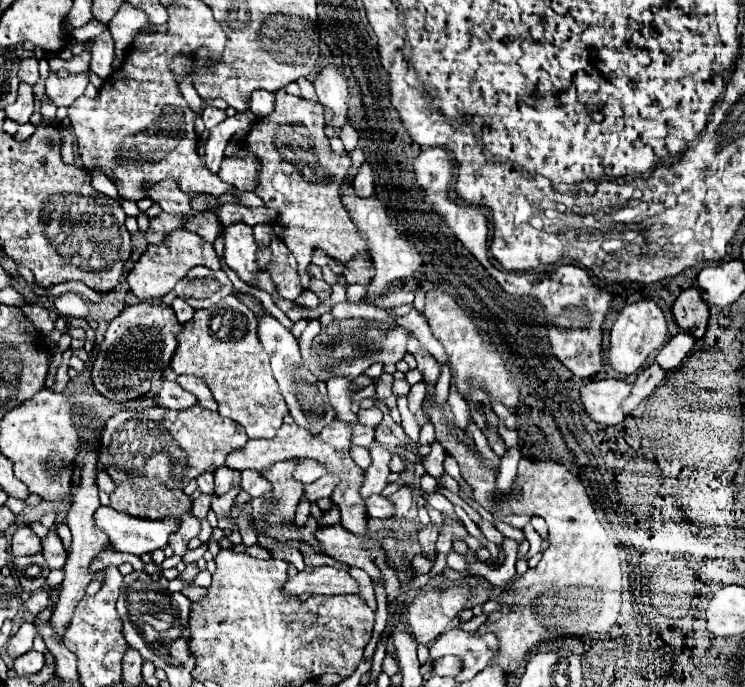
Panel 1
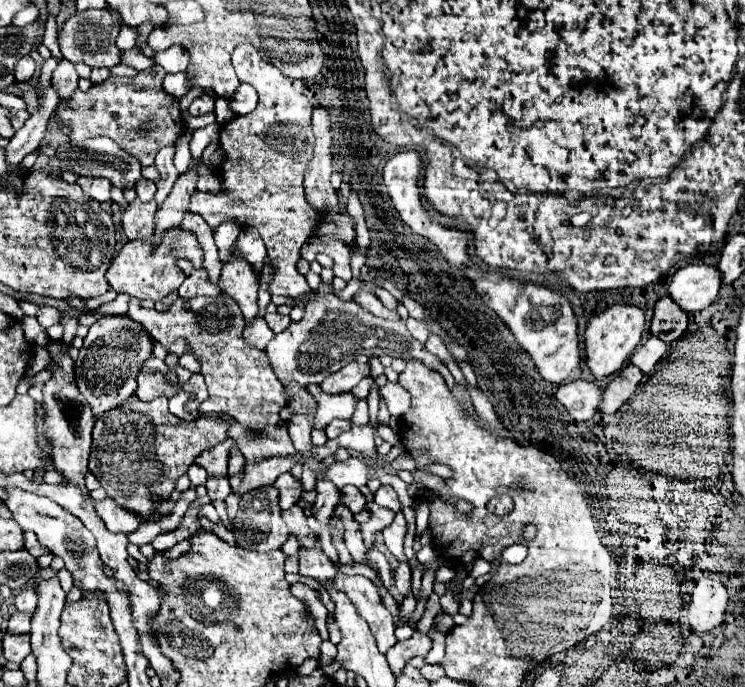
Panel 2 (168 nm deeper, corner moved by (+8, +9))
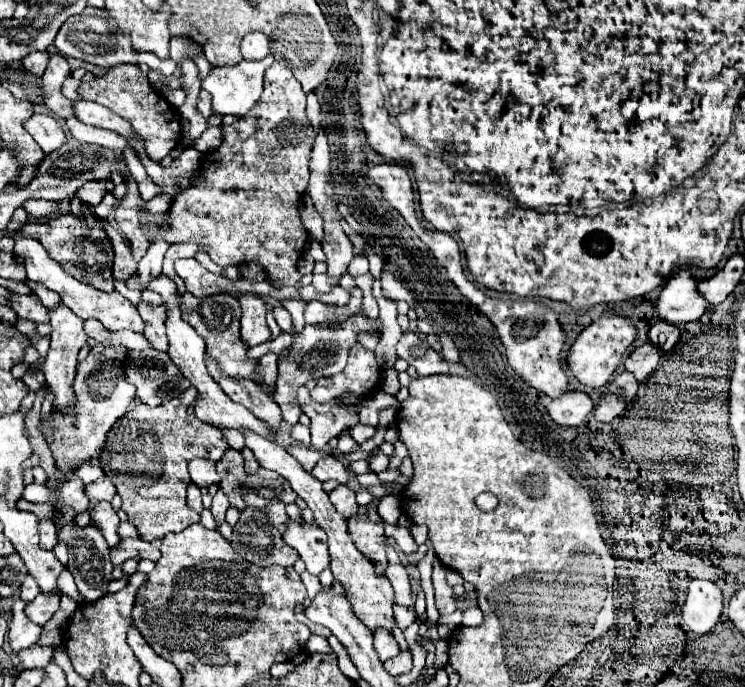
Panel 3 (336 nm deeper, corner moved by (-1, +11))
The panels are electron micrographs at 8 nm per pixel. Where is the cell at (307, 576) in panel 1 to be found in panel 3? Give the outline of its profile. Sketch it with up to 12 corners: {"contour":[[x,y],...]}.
{"contour":[[385,629],[375,633],[375,651],[381,661],[399,653],[395,637]]}

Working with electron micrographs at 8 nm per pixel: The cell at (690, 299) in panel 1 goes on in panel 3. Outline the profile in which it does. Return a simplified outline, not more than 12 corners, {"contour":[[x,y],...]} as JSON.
{"contour":[[657,321],[649,341],[663,353],[679,341],[679,327]]}

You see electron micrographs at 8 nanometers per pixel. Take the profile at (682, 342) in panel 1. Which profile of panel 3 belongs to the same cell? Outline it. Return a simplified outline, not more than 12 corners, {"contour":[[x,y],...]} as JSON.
{"contour":[[645,343],[625,359],[625,371],[643,381],[655,371],[661,349]]}

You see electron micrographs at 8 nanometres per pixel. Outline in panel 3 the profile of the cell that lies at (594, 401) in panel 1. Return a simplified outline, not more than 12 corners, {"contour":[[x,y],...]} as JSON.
{"contour":[[565,391],[547,405],[555,425],[579,427],[593,411],[581,391]]}

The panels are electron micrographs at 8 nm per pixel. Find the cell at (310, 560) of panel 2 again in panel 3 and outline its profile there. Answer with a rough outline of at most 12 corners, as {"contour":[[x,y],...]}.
{"contour":[[289,519],[283,541],[309,573],[331,565],[327,535],[313,523]]}

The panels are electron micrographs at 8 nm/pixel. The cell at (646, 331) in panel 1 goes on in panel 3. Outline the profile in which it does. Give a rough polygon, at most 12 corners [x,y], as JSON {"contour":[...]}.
{"contour":[[601,317],[565,359],[585,387],[603,387],[635,341],[631,319]]}

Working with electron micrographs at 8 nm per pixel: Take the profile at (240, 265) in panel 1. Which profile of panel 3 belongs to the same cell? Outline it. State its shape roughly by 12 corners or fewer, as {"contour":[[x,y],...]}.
{"contour":[[255,293],[241,299],[241,341],[269,341],[265,303]]}

